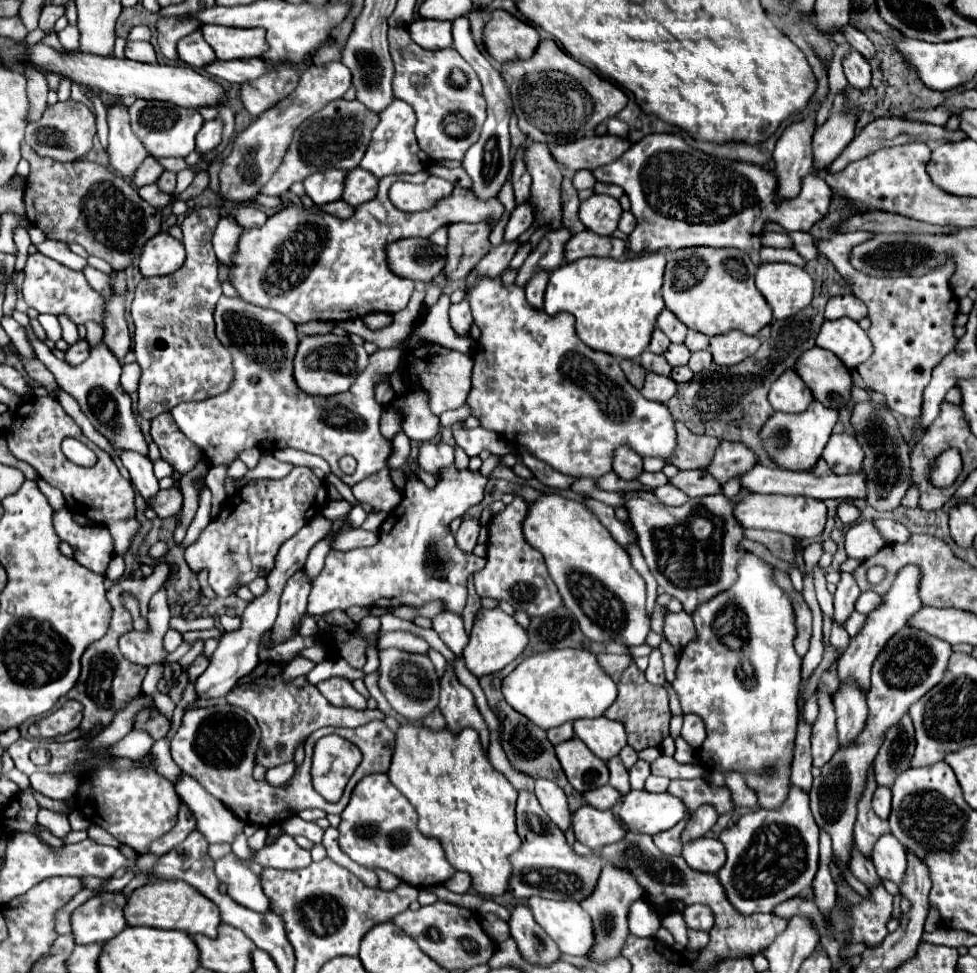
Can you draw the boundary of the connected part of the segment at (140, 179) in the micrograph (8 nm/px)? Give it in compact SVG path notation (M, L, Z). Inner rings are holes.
M146 157L144 161L142 161L142 167L138 167L136 169L136 173L134 173L134 177L132 177L132 185L134 187L144 187L144 185L150 185L150 183L154 183L154 181L158 181L158 177L162 175L162 165L154 159L154 157Z

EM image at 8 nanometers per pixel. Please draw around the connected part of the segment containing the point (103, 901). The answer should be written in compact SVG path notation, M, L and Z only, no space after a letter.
M102 893L90 897L72 915L72 931L80 945L106 943L128 923L124 919L124 893Z

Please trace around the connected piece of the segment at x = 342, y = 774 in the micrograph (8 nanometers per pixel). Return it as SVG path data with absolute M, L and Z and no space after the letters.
M338 735L322 737L314 747L312 775L314 787L332 803L342 797L342 791L362 761L362 753L354 743Z

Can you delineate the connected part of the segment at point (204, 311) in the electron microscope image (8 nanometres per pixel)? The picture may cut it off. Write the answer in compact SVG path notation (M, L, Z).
M202 207L192 209L182 221L184 239L186 245L186 261L184 265L174 271L168 277L150 277L142 279L136 287L136 295L132 301L132 319L136 325L134 331L134 345L132 351L136 355L136 363L142 369L140 385L138 385L138 413L152 421L154 417L170 411L174 405L184 401L204 401L208 397L224 393L232 379L234 379L234 367L232 367L232 355L230 351L216 339L214 333L214 305L222 295L220 281L218 281L218 261L212 249L212 233L214 225L218 223L218 209L216 207Z

